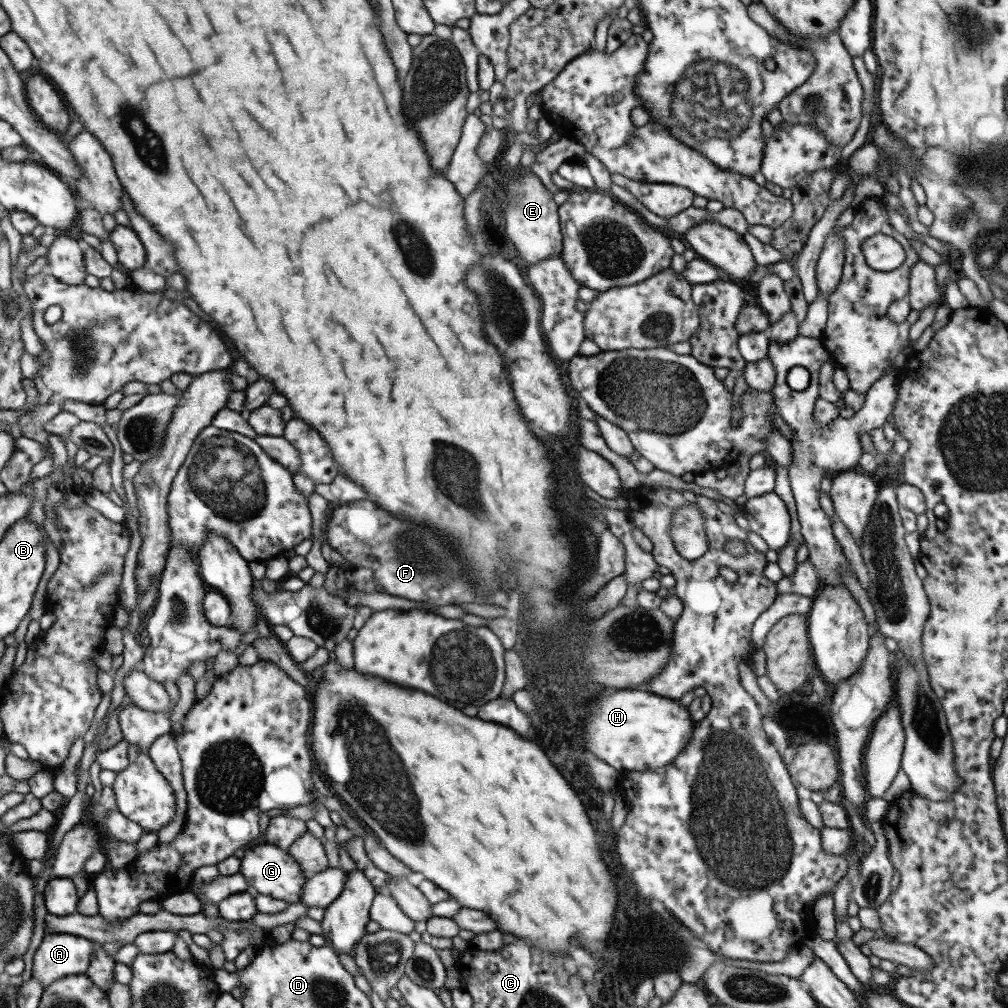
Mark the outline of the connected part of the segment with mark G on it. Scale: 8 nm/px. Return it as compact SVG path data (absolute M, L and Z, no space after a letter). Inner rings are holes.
M260 841L257 846L253 844L251 847L244 848L243 857L239 861L241 861L239 873L247 881L252 893L264 894L271 898L284 900L288 904L299 903L306 878L303 871L301 871L301 867L286 851L270 843Z

